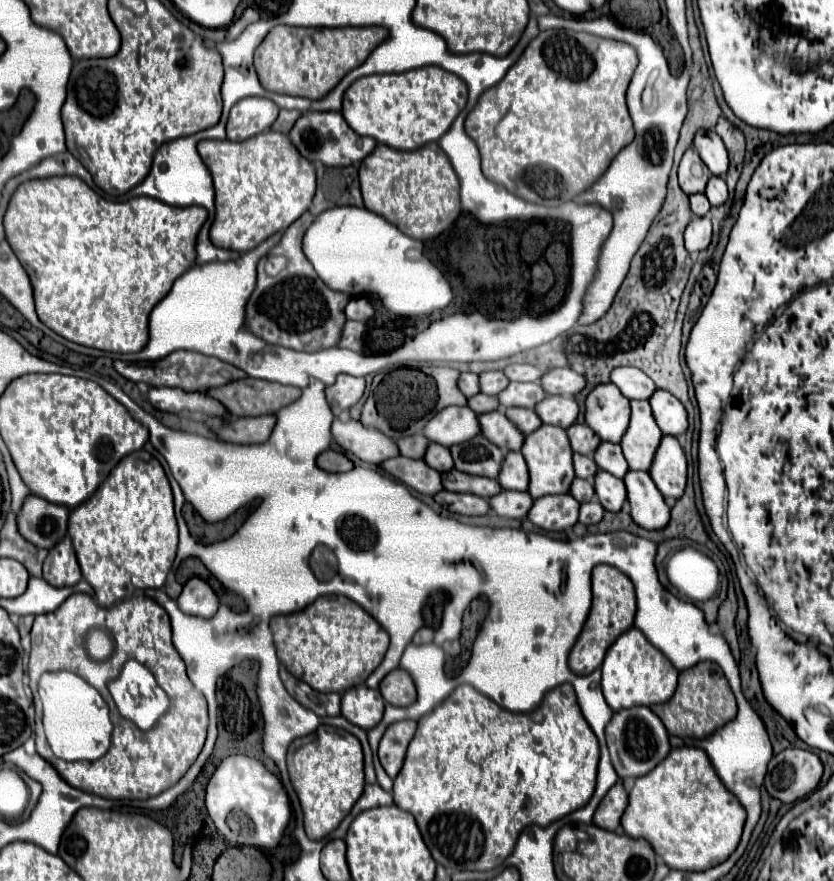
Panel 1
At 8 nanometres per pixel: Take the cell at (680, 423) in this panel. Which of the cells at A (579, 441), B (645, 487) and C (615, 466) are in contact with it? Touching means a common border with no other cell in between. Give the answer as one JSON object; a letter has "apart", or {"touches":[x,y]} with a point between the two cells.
{"A":"apart","B":"apart","C":"apart"}

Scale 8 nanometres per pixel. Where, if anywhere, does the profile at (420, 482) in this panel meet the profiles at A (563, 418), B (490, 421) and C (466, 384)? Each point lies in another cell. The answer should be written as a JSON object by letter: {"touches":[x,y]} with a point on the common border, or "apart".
{"A":"apart","B":"apart","C":"apart"}

